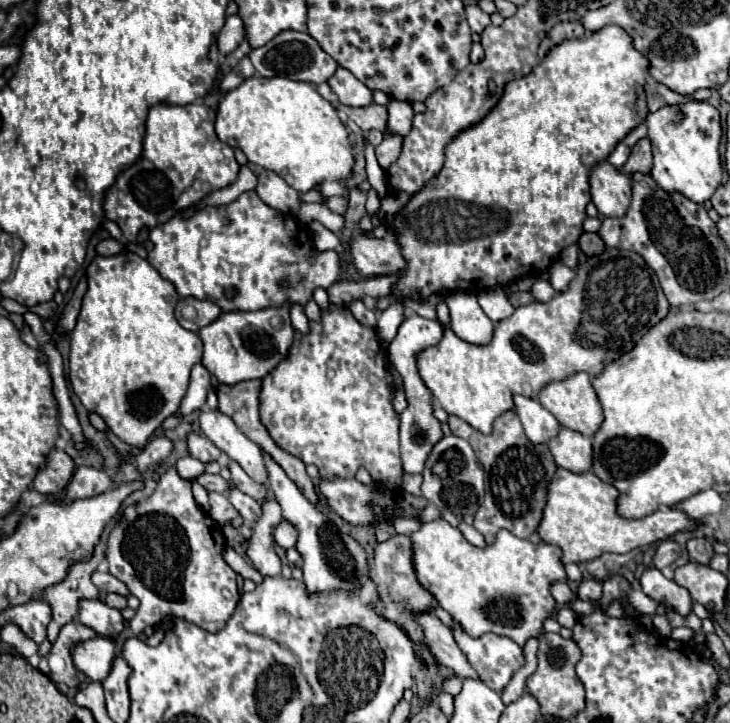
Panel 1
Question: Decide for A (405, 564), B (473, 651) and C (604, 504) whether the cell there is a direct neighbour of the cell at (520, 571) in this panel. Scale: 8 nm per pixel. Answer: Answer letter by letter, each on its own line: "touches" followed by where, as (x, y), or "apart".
A: touches (415, 573)
B: touches (489, 632)
C: touches (558, 547)

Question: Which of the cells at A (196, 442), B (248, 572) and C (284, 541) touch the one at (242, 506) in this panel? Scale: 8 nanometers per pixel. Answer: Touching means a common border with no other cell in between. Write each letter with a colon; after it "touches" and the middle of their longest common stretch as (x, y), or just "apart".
A: apart
B: apart
C: apart

